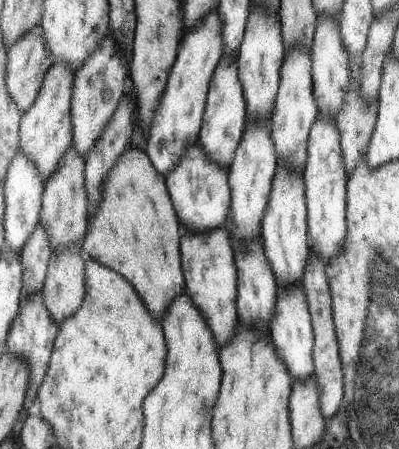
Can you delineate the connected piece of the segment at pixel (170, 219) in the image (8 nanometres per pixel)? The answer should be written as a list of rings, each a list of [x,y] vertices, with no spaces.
[[[133,143],[116,159],[116,164],[105,174],[101,199],[95,213],[90,214],[90,225],[87,236],[80,247],[96,262],[100,262],[109,269],[128,277],[132,285],[136,285],[136,293],[148,301],[148,309],[156,319],[162,319],[166,307],[172,299],[184,289],[182,279],[183,259],[180,242],[180,223],[176,219],[175,207],[172,207],[170,191],[167,189],[166,177],[155,169],[154,163],[148,158],[144,149]]]

